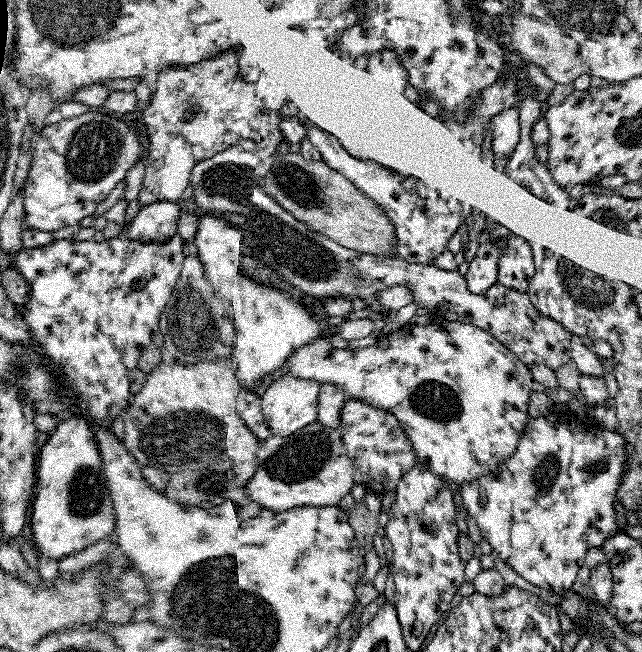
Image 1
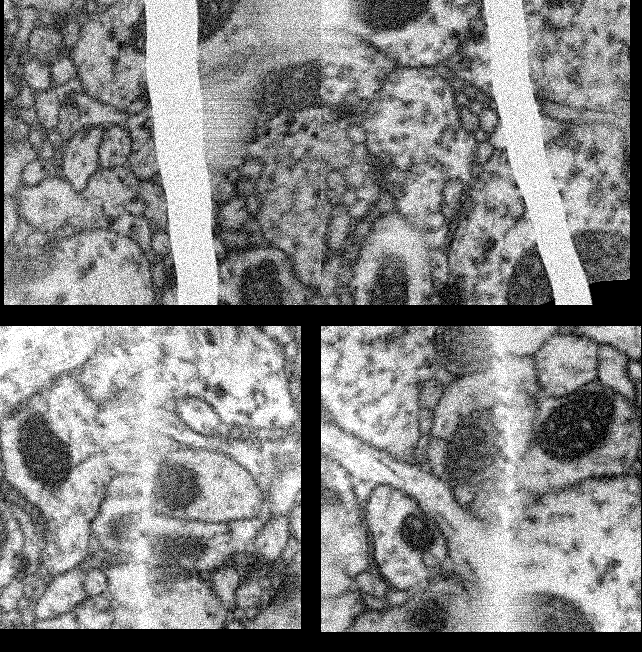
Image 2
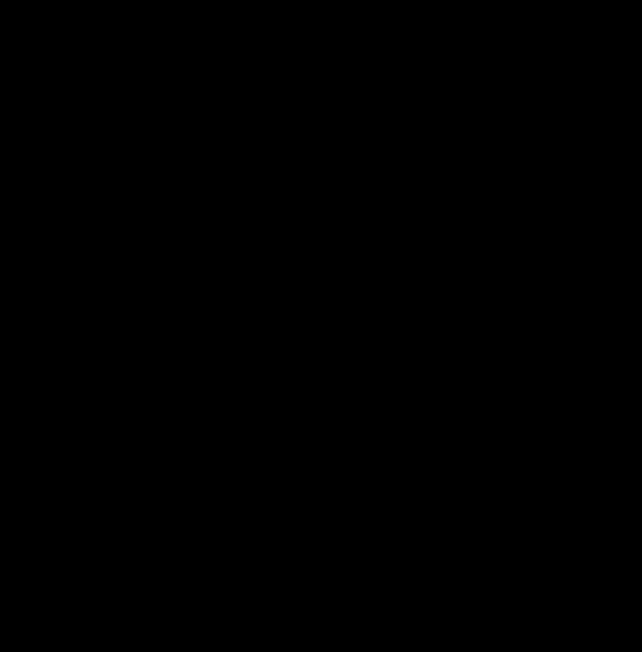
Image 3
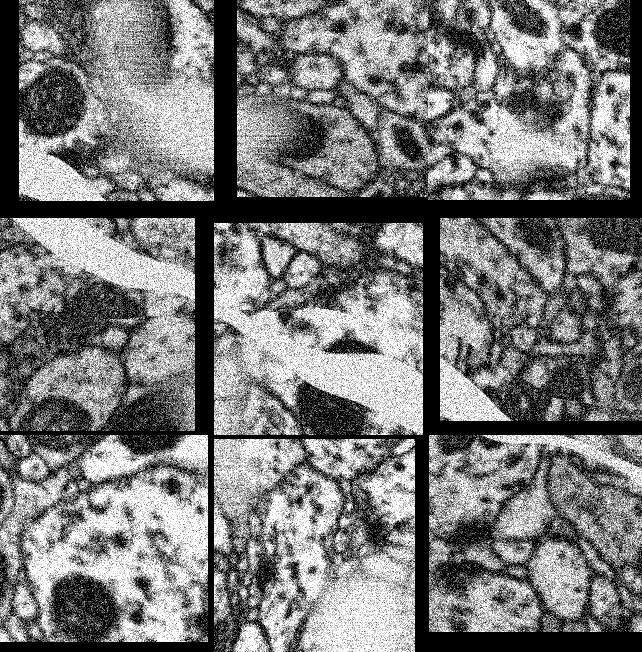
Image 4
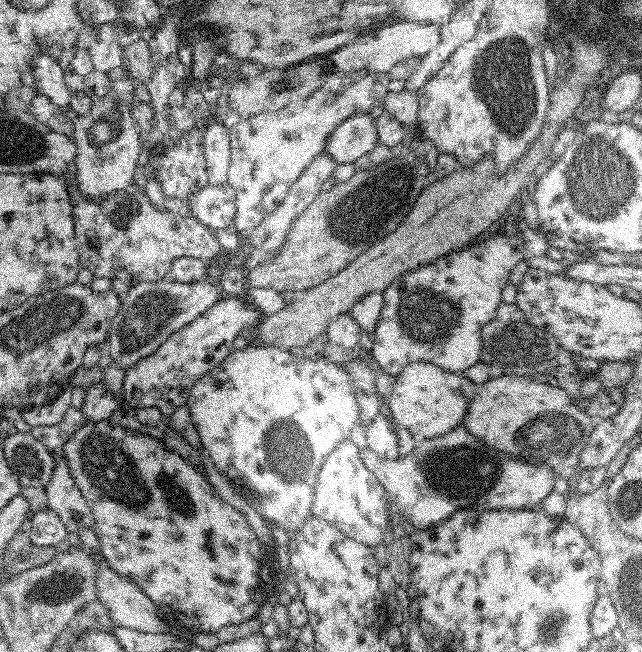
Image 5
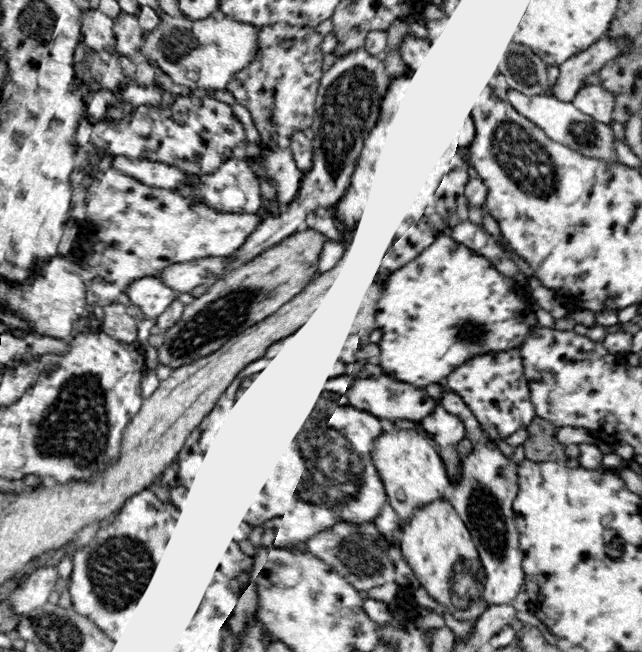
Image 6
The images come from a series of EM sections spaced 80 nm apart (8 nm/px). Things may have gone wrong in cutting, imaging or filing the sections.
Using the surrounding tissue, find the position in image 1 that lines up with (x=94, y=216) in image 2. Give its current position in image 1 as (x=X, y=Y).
(x=483, y=315)

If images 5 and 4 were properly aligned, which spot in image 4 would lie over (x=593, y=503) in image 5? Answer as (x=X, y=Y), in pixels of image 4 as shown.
(x=31, y=496)

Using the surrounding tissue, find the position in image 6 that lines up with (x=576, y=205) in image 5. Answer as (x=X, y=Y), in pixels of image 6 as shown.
(x=146, y=549)

